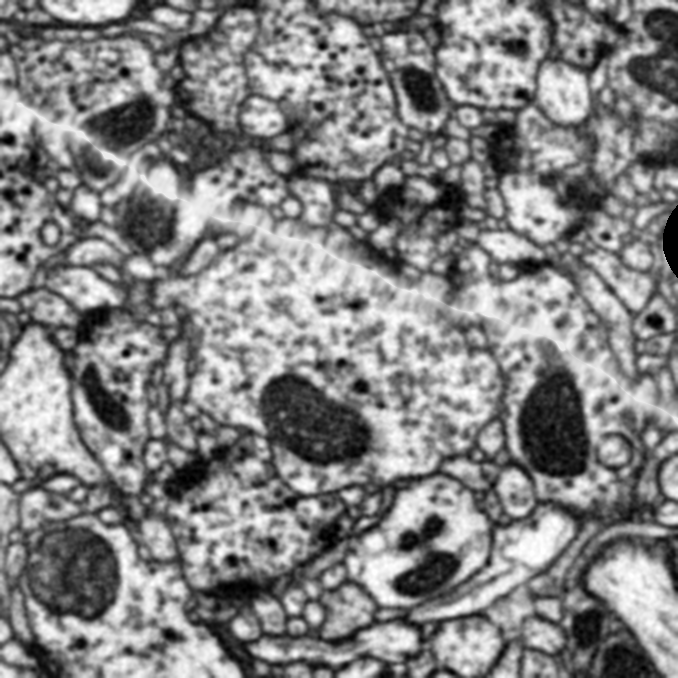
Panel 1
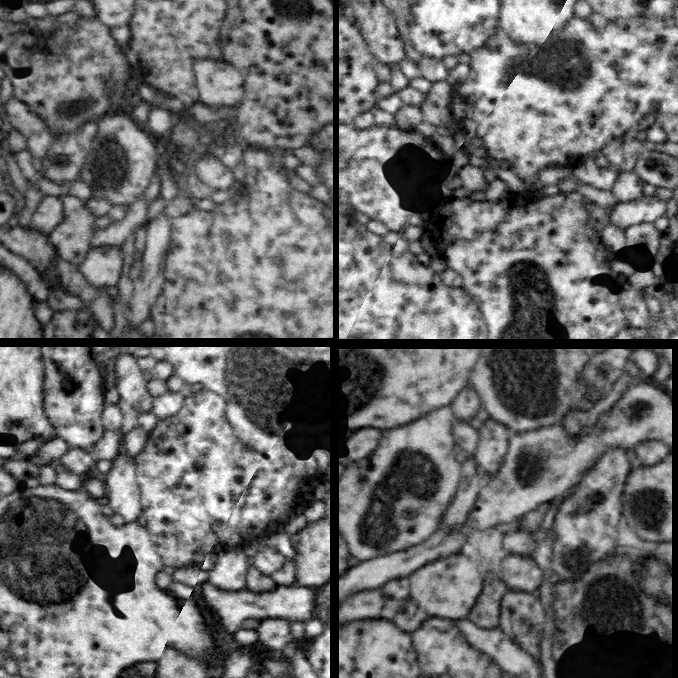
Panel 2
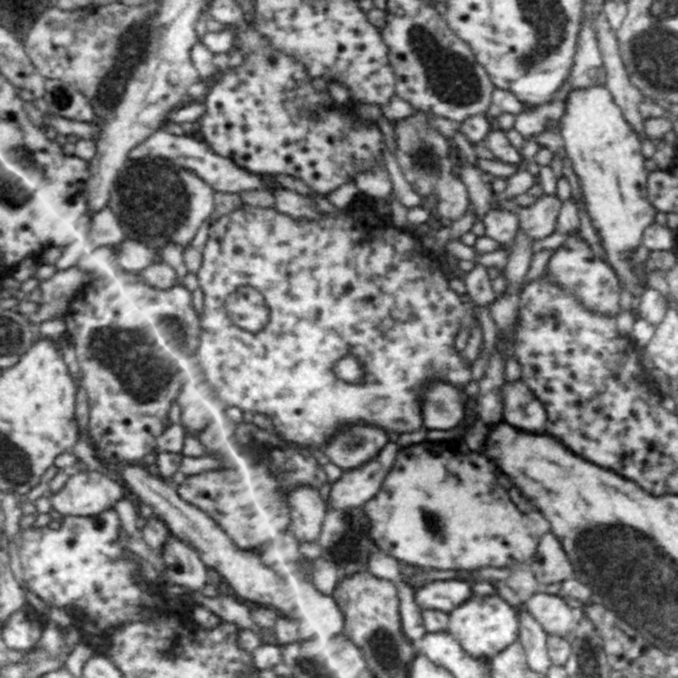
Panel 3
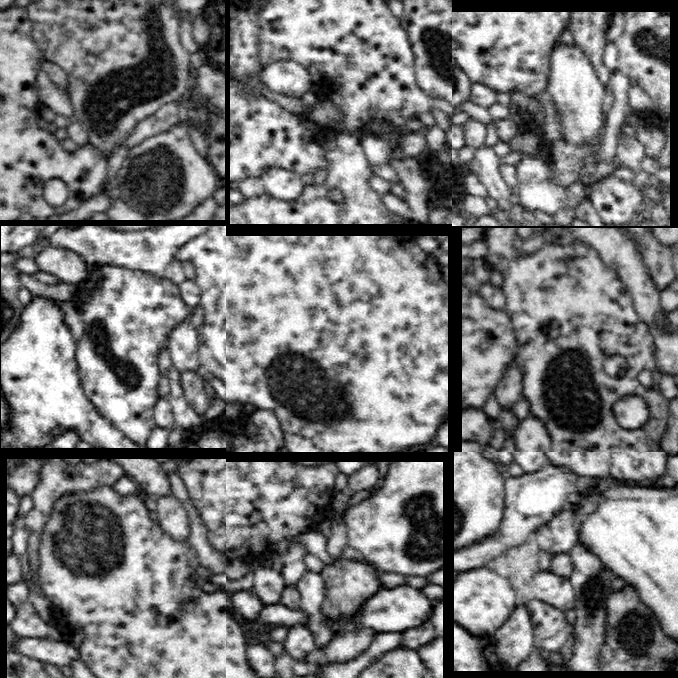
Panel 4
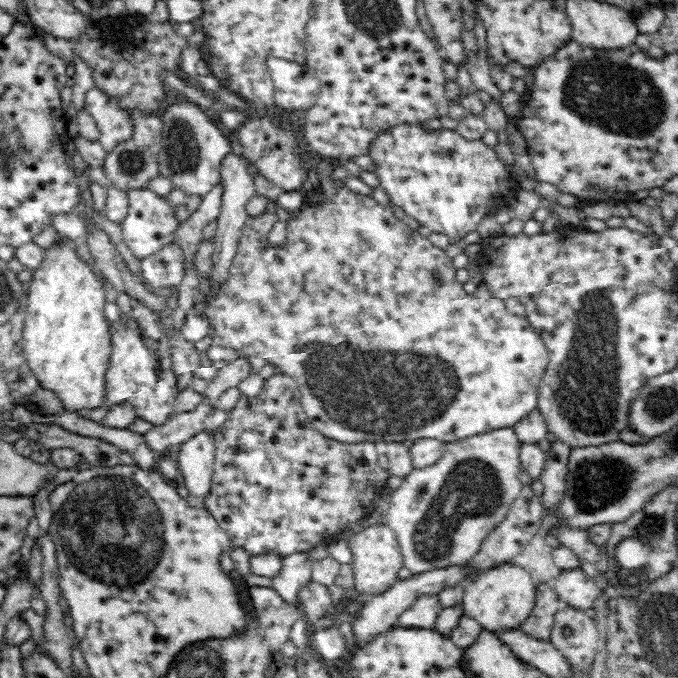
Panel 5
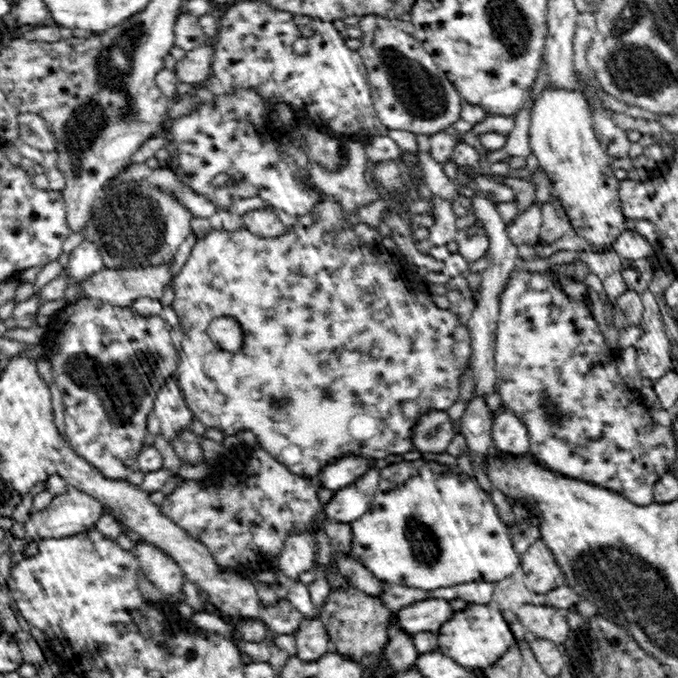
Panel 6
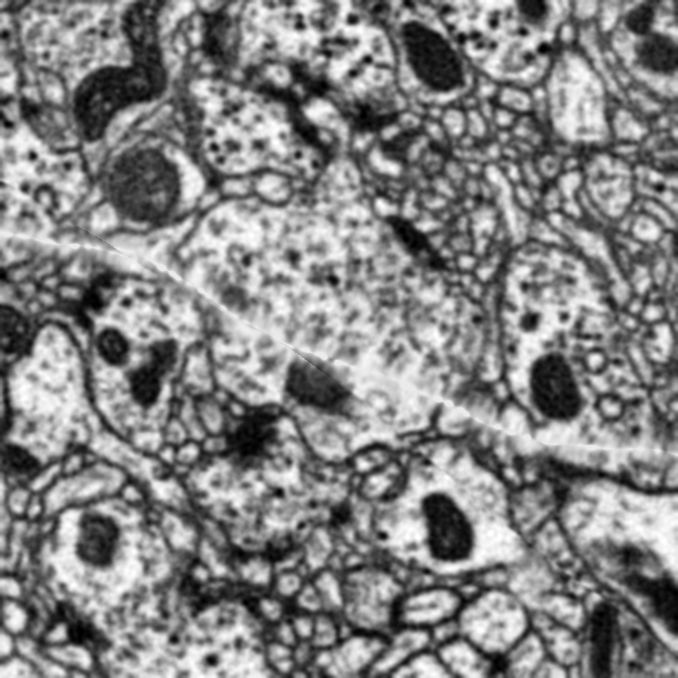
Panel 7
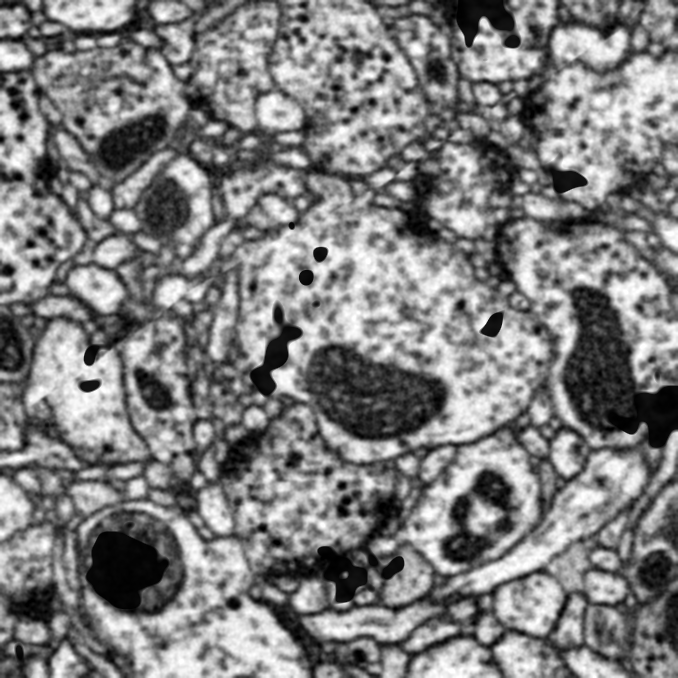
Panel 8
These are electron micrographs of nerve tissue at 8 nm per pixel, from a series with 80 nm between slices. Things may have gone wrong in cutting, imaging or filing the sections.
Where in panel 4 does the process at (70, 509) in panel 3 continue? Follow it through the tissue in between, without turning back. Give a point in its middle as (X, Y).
(58, 479)

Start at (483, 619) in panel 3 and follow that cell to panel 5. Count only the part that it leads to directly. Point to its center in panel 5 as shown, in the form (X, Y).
(500, 599)

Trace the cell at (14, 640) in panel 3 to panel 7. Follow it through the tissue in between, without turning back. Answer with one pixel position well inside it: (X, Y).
(16, 616)

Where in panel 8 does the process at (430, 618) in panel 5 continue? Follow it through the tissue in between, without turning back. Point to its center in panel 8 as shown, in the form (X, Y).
(436, 631)

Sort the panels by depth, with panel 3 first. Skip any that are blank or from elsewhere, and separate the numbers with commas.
3, 6, 7, 4, 1, 8, 2, 5

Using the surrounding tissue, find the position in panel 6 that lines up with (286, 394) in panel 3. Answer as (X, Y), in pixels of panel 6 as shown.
(271, 421)

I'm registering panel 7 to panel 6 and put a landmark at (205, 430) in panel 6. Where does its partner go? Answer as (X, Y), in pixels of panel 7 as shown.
(234, 411)

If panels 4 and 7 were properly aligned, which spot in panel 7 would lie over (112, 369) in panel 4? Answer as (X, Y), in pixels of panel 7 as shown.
(123, 379)

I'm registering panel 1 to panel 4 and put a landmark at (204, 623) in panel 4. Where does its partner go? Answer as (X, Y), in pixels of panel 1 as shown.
(190, 658)

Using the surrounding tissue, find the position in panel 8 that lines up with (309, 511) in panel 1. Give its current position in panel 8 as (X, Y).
(365, 485)

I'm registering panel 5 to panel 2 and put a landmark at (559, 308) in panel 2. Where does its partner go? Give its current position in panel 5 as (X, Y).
(623, 343)

